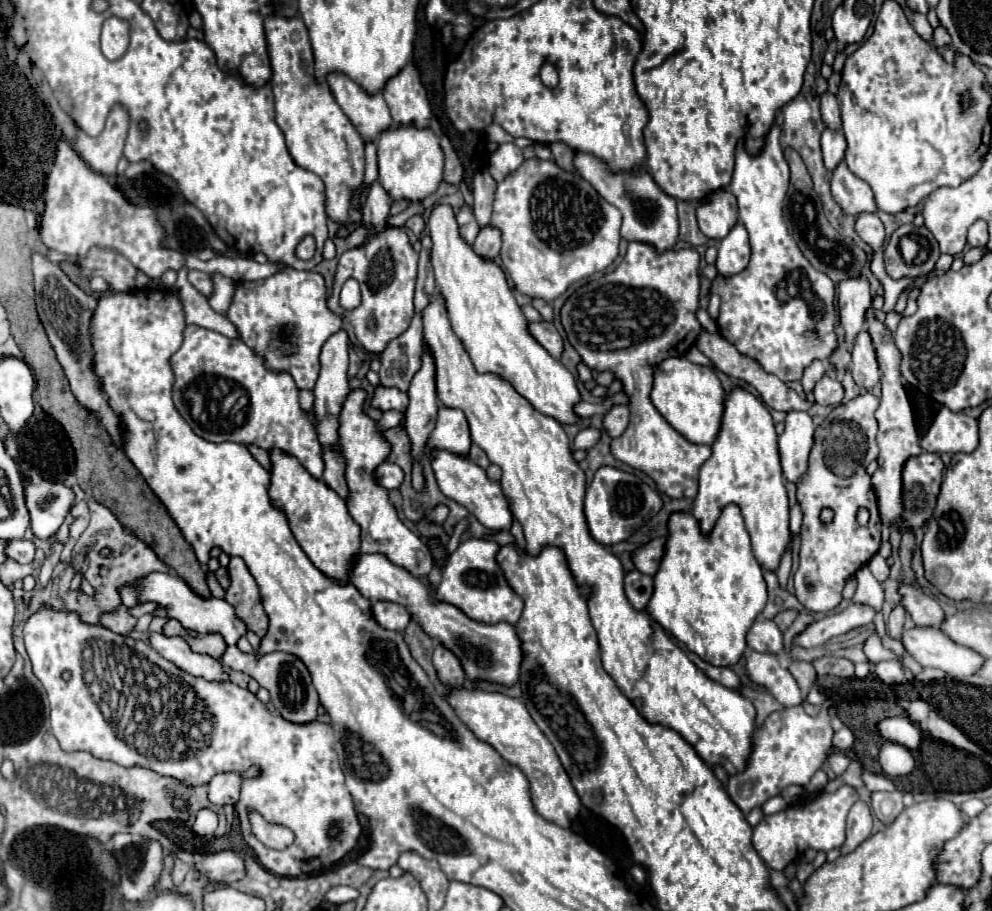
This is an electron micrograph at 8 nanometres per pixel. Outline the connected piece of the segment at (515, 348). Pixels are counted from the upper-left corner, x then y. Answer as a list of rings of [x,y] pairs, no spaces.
[[[439,204],[433,208],[429,222],[427,222],[429,234],[433,238],[433,254],[431,254],[431,262],[435,268],[435,282],[437,282],[437,290],[443,294],[445,298],[445,306],[449,312],[449,320],[451,326],[455,330],[455,334],[461,338],[461,342],[465,344],[477,372],[497,372],[503,378],[507,378],[517,392],[521,392],[539,412],[555,418],[557,422],[575,422],[577,416],[573,412],[573,406],[581,400],[579,398],[579,390],[575,386],[573,374],[555,358],[551,358],[547,354],[547,350],[527,332],[527,320],[521,314],[519,304],[515,302],[513,292],[507,286],[505,280],[505,272],[501,270],[501,266],[493,260],[487,260],[485,256],[479,256],[473,246],[469,246],[465,242],[465,238],[459,232],[459,224],[455,220],[455,212],[449,204]]]

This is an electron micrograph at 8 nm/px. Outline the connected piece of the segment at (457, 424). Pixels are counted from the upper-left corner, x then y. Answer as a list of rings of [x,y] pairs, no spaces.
[[[441,406],[437,424],[429,436],[429,446],[449,450],[453,454],[469,454],[471,438],[469,438],[469,426],[467,418],[461,410]]]

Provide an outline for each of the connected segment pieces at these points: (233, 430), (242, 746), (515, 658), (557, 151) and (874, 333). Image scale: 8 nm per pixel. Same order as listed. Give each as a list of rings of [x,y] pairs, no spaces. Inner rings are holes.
[[[199,326],[185,328],[183,346],[173,354],[171,364],[175,372],[173,400],[177,410],[201,438],[257,444],[263,450],[281,448],[299,458],[315,478],[323,476],[323,448],[315,428],[301,416],[297,404],[299,388],[289,374],[269,372],[261,358],[241,340]]]
[[[41,608],[35,612],[25,628],[25,648],[33,662],[35,676],[43,682],[51,702],[51,732],[67,752],[87,750],[93,756],[113,760],[121,766],[141,764],[153,768],[163,776],[173,776],[187,786],[207,784],[219,772],[245,774],[251,766],[259,768],[259,776],[247,778],[241,784],[241,798],[235,806],[245,842],[257,854],[259,862],[279,876],[309,876],[331,864],[343,860],[358,845],[362,827],[353,806],[353,798],[345,788],[345,778],[333,748],[333,728],[323,722],[295,724],[285,720],[279,712],[273,712],[249,690],[239,688],[233,682],[207,682],[179,670],[173,662],[157,654],[149,644],[111,632],[103,626],[89,626],[79,622],[77,614]],[[63,672],[69,672],[69,680],[63,680]],[[179,732],[185,744],[179,746]],[[247,812],[259,812],[267,822],[281,824],[293,830],[295,842],[285,850],[271,850],[259,842],[249,824]],[[333,822],[343,824],[343,832],[337,840],[329,840],[327,828]]]
[[[357,554],[349,570],[349,582],[369,600],[387,600],[407,606],[411,616],[423,626],[423,630],[447,646],[463,664],[463,670],[473,680],[489,680],[505,686],[513,686],[519,676],[521,642],[517,640],[515,626],[507,622],[481,624],[467,618],[459,608],[429,598],[425,584],[405,568],[393,564],[385,554]]]
[[[551,142],[549,148],[551,148],[551,152],[553,152],[553,160],[555,160],[557,164],[561,164],[561,168],[565,168],[565,170],[575,170],[575,168],[573,168],[573,154],[575,154],[575,152],[573,152],[567,144],[563,144],[563,142]]]
[[[875,296],[871,302],[871,308],[867,310],[867,332],[873,340],[875,346],[875,354],[877,354],[877,362],[881,368],[881,386],[883,386],[883,396],[879,402],[879,408],[875,412],[875,418],[879,422],[879,432],[877,432],[877,446],[879,446],[879,468],[873,474],[873,490],[877,494],[879,500],[879,514],[881,520],[885,524],[897,522],[901,526],[901,518],[899,514],[903,512],[903,504],[901,504],[901,468],[905,464],[905,460],[909,456],[917,456],[921,452],[919,448],[919,436],[917,436],[917,428],[915,428],[915,420],[913,420],[913,410],[905,392],[905,386],[901,382],[901,372],[899,372],[899,364],[901,364],[901,352],[893,342],[893,336],[889,332],[889,328],[885,326],[885,322],[875,318],[875,310],[881,310],[884,305],[883,296]]]

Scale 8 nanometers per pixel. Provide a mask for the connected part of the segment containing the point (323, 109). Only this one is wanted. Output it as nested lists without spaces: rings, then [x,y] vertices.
[[[265,18],[265,36],[271,58],[271,86],[275,94],[275,120],[285,134],[287,148],[293,160],[321,176],[327,190],[327,216],[335,222],[345,222],[349,216],[349,200],[363,182],[365,156],[363,138],[341,112],[331,88],[315,78],[313,50],[307,28],[301,18]]]

